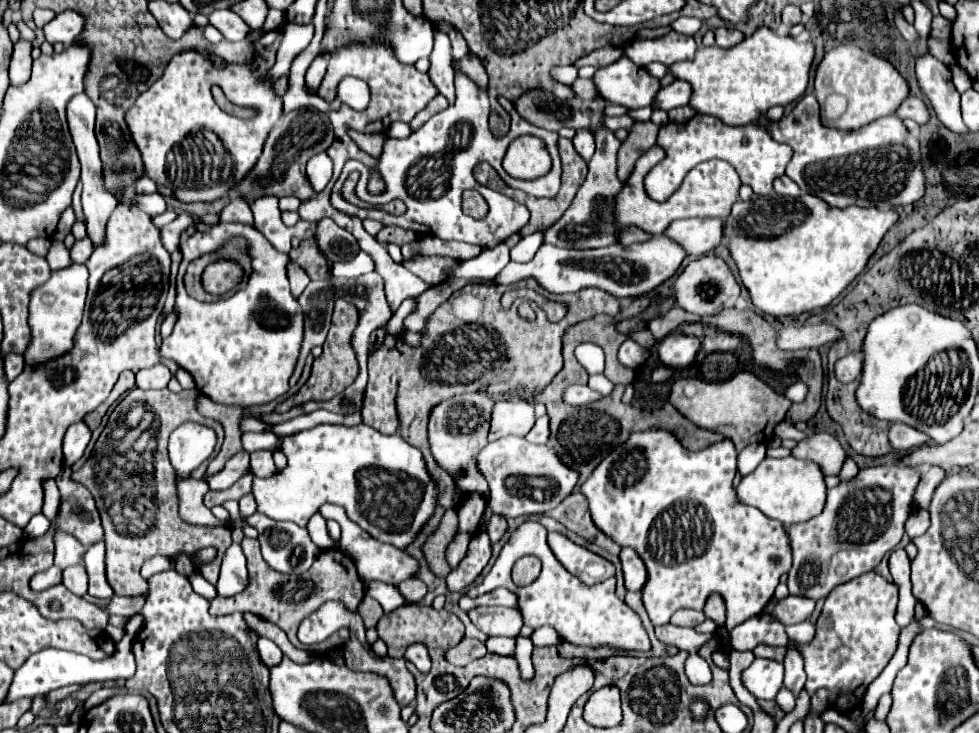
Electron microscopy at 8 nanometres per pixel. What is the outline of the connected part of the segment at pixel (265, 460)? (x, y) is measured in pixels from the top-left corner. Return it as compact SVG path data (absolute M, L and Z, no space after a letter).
M254 451L254 453L250 453L250 469L256 477L276 475L278 469L272 461L272 451Z

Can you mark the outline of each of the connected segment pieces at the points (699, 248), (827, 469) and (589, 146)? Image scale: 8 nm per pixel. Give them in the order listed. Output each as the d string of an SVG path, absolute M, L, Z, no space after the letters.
M680 219L664 235L678 239L690 257L702 257L722 243L724 219Z
M812 433L792 449L792 455L820 463L820 467L824 467L824 475L838 475L846 461L846 451L830 433Z
M576 131L576 137L572 139L574 141L574 147L578 151L578 155L584 159L584 161L590 161L590 157L594 155L594 139L592 139L592 133L590 131Z

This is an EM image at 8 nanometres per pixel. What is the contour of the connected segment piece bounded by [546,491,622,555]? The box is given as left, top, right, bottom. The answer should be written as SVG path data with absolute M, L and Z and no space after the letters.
M580 491L578 493L572 493L568 499L564 499L564 503L560 503L560 507L552 509L546 515L558 519L570 531L574 531L574 533L578 533L582 537L588 537L590 541L598 543L600 547L604 547L610 553L616 553L618 555L622 551L622 547L616 541L612 541L610 537L606 537L602 531L596 529L592 517L590 517L588 501L586 501L586 497Z

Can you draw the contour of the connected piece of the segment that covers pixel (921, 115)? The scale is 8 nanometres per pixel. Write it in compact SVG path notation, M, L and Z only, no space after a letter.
M908 97L902 105L900 111L896 113L900 119L914 119L920 125L926 125L930 119L930 111L926 107L926 103L918 97Z

